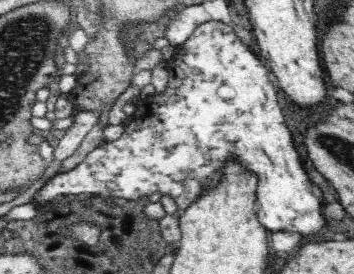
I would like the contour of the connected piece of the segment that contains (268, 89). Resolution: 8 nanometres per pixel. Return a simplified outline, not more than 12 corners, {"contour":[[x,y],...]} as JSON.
{"contour":[[220,20],[33,195],[171,195],[235,157],[269,231],[320,233],[271,72]]}

